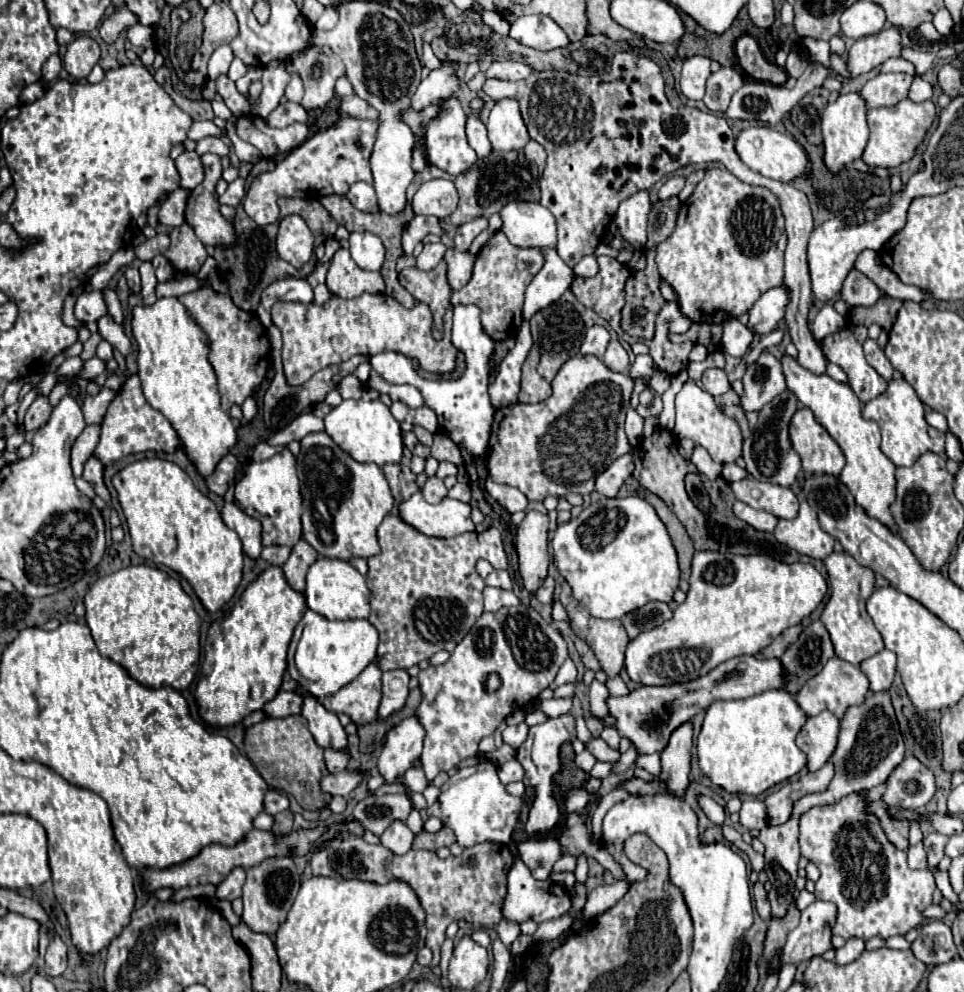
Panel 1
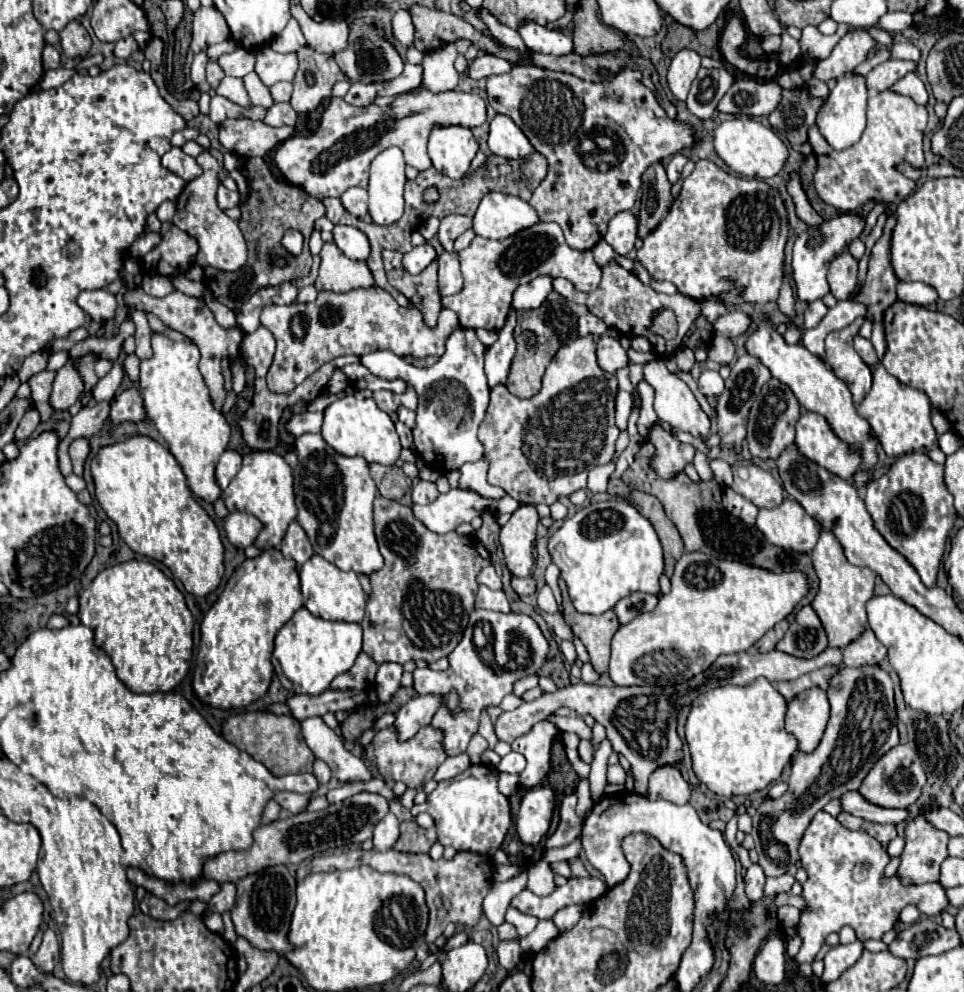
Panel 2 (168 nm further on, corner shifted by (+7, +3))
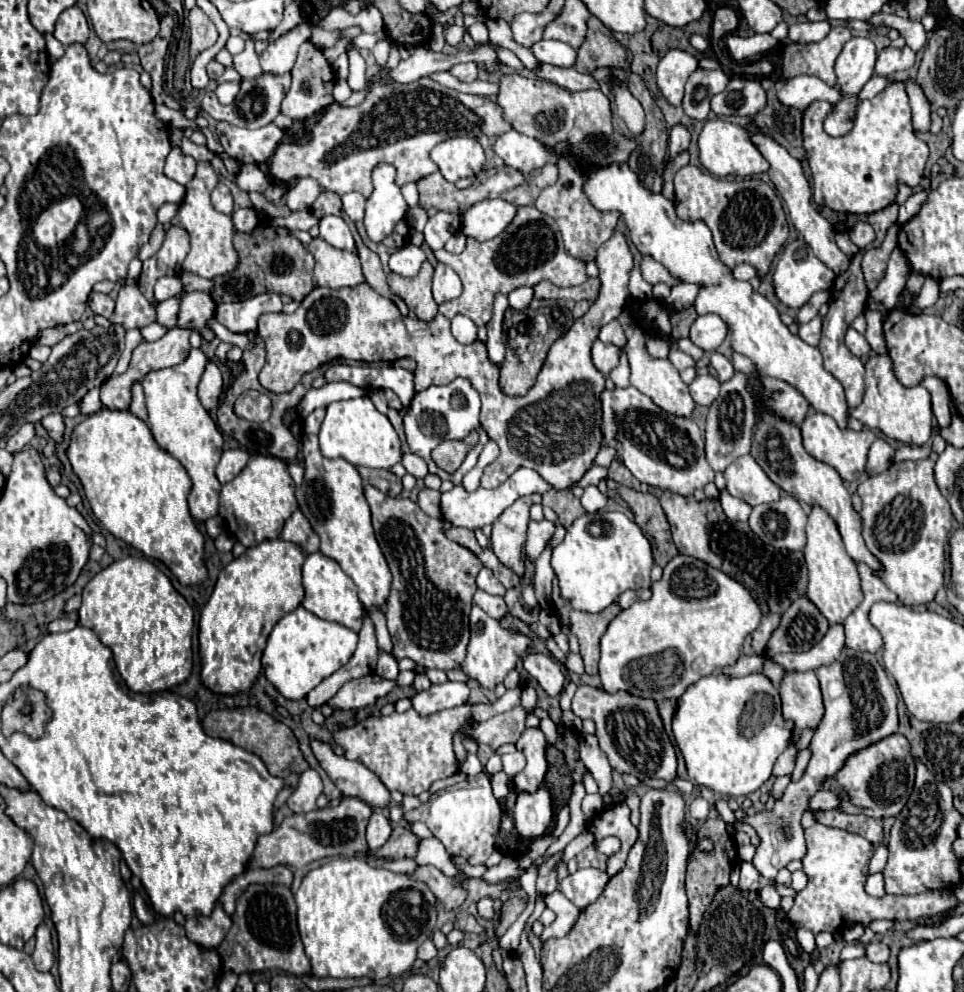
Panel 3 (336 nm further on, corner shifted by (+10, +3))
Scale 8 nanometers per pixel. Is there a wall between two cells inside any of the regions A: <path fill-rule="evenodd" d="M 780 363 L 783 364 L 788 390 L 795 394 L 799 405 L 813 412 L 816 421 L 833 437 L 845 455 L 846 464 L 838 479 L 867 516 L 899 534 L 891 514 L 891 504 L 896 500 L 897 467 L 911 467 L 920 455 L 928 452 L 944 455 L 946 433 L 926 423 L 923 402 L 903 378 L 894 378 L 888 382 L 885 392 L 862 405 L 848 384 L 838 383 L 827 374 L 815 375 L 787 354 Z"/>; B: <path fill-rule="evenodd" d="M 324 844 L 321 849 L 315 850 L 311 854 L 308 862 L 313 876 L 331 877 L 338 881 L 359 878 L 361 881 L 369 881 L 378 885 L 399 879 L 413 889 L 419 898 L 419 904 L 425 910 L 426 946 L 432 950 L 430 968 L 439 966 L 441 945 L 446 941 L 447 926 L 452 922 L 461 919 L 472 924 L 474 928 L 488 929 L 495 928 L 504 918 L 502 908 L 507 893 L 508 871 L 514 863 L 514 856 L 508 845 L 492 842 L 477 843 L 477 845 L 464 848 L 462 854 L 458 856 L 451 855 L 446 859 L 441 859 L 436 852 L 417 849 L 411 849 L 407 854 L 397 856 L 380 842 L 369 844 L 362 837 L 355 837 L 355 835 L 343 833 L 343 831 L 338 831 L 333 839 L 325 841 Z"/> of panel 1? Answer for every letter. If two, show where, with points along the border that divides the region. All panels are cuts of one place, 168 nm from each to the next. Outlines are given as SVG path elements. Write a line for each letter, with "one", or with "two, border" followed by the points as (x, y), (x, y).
A: two, border (863, 405), (861, 415), (878, 426), (880, 450), (897, 466)
B: one

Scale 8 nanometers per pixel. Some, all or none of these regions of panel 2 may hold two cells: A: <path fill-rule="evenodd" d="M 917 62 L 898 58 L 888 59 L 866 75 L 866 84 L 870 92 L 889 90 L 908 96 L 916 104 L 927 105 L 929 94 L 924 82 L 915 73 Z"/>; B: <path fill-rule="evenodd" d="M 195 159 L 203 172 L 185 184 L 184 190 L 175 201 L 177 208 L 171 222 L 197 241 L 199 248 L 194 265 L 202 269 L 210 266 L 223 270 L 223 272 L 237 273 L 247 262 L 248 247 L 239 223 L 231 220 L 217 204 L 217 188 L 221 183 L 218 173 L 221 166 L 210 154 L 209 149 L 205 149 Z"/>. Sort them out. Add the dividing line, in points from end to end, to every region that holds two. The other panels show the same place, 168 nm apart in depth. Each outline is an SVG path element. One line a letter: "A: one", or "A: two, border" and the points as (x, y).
A: two, border (914, 72), (910, 71), (902, 75), (889, 89)
B: one

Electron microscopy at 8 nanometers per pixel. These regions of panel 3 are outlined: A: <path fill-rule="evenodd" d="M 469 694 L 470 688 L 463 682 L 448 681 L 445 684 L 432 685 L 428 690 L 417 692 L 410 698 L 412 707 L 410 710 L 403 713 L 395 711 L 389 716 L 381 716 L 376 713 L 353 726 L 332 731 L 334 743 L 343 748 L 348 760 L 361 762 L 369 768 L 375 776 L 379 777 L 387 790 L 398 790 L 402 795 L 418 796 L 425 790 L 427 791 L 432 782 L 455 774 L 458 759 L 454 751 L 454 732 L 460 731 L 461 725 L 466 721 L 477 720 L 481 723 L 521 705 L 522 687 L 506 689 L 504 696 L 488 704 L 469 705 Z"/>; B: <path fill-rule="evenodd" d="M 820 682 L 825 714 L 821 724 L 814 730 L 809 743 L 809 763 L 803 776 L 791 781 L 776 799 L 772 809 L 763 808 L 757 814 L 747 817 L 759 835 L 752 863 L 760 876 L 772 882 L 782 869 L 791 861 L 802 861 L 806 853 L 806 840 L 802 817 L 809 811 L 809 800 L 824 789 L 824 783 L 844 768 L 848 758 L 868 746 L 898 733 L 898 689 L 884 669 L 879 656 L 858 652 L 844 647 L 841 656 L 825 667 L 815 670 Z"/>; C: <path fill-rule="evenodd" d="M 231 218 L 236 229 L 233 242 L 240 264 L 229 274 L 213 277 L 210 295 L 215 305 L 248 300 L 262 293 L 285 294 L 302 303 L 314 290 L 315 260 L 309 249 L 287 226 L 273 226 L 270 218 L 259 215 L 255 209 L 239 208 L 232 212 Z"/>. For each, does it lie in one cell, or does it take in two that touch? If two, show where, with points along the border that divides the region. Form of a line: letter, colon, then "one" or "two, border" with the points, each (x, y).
A: two, border (467, 703), (440, 709), (424, 716), (411, 709)
B: one
C: two, border (261, 216), (259, 221), (249, 231), (236, 231)

